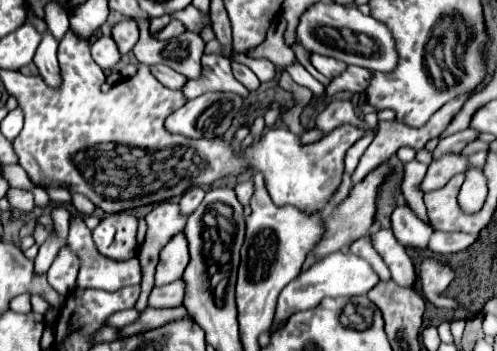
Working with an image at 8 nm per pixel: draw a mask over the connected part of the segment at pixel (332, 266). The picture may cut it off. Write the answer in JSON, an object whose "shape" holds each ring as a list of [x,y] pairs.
{"shape":[[[330,254],[318,262],[314,262],[312,266],[304,268],[300,272],[300,276],[296,280],[292,280],[292,284],[288,284],[288,288],[284,288],[278,296],[278,306],[276,306],[276,314],[274,314],[274,322],[272,322],[272,330],[278,328],[284,320],[288,320],[294,312],[298,310],[310,310],[316,308],[322,298],[326,296],[360,296],[366,294],[372,284],[376,284],[380,278],[378,274],[370,268],[370,264],[354,254]]]}

